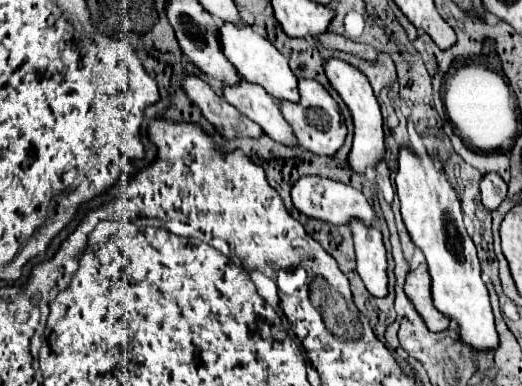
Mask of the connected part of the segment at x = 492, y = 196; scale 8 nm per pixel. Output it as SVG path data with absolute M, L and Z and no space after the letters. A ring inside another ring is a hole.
M494 172L484 174L480 182L480 194L482 194L482 204L488 210L496 210L506 198L506 182Z

